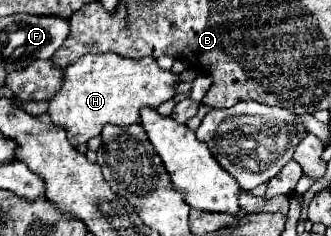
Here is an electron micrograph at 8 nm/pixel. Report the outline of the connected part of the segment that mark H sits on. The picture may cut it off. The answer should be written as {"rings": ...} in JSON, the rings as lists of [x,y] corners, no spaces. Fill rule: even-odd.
{"rings":[[[116,53],[82,55],[78,61],[70,63],[62,73],[62,87],[48,101],[48,115],[56,127],[62,127],[68,133],[68,141],[74,147],[88,143],[92,137],[98,137],[106,123],[140,123],[140,107],[158,107],[160,103],[174,97],[176,81],[191,83],[198,75],[193,69],[187,69],[180,74],[162,71],[156,65],[156,59],[152,57],[128,59],[118,57]]]}

